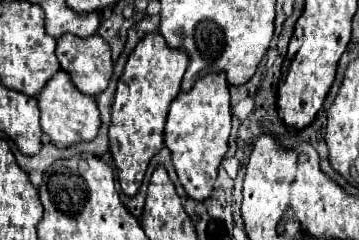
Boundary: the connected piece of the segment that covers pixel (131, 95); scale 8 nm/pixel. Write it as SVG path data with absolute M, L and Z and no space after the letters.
M159 32L147 34L131 52L119 78L115 102L111 108L109 150L117 168L117 178L125 196L135 196L149 160L163 148L163 128L169 104L181 90L181 78L187 68L187 56L171 50Z

